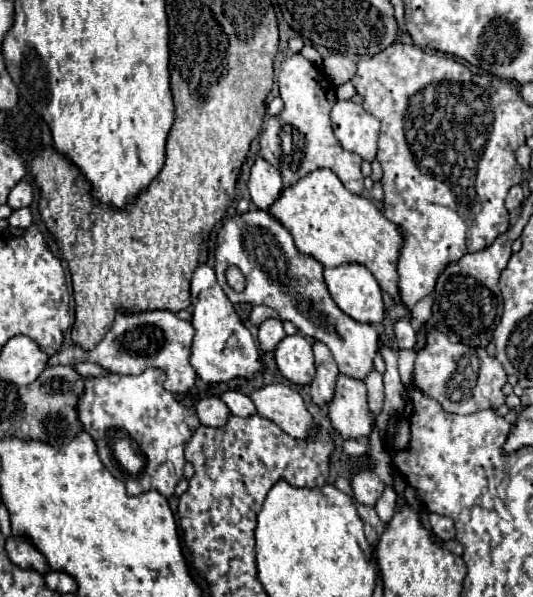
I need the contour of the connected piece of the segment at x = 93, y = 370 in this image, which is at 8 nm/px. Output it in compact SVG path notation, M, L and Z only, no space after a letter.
M75 363L71 365L73 369L77 369L79 375L85 375L85 377L97 377L97 375L105 375L107 371L95 363Z

